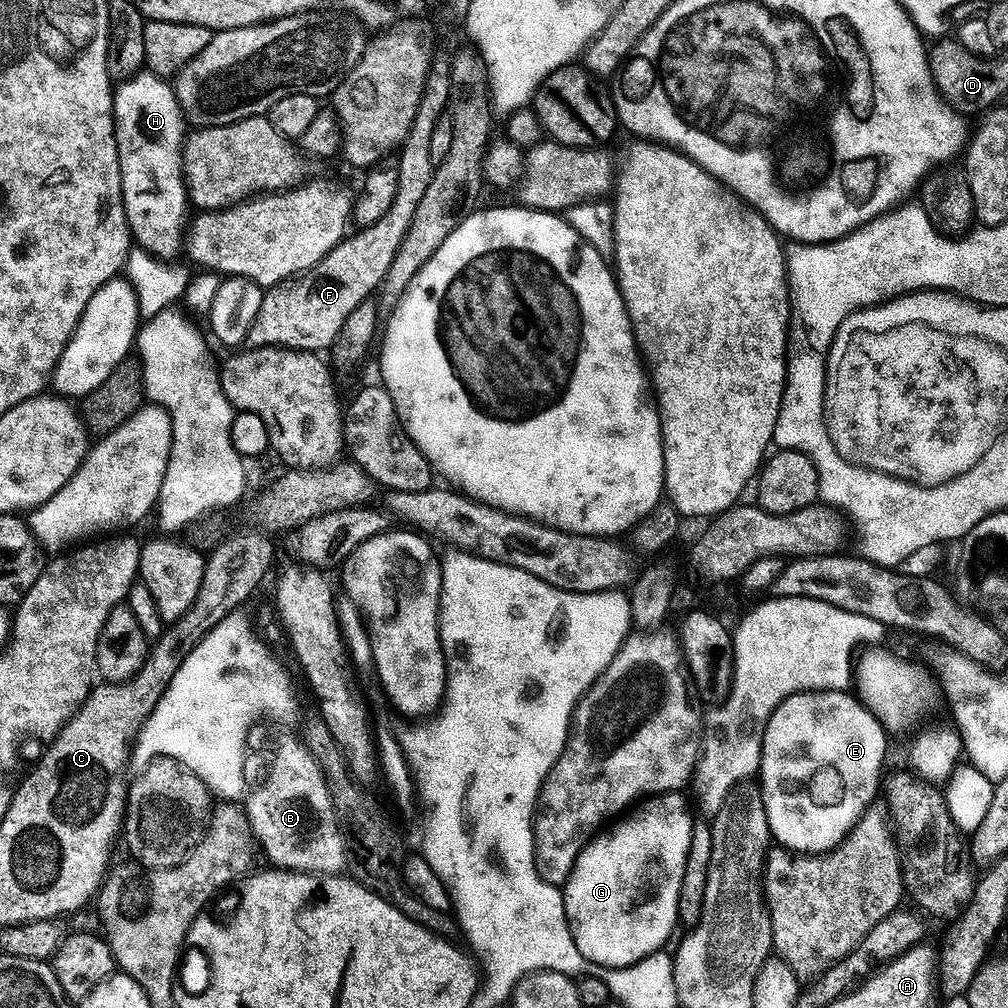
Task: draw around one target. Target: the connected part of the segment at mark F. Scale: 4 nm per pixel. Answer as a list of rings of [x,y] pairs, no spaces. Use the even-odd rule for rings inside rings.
[[[440,58],[433,63],[414,126],[398,154],[398,192],[389,213],[377,224],[357,231],[357,236],[349,235],[309,272],[267,289],[261,310],[249,330],[246,341],[249,349],[293,348],[299,352],[327,353],[327,348],[334,347],[343,332],[345,335],[354,310],[371,301],[375,292],[381,291],[386,274],[390,274],[390,266],[394,266],[394,258],[414,222],[414,214],[418,214],[418,206],[422,206],[422,198],[426,198],[426,190],[430,190],[430,182],[437,170],[430,146],[433,145],[435,127],[445,119],[451,102],[452,66],[447,59]]]

